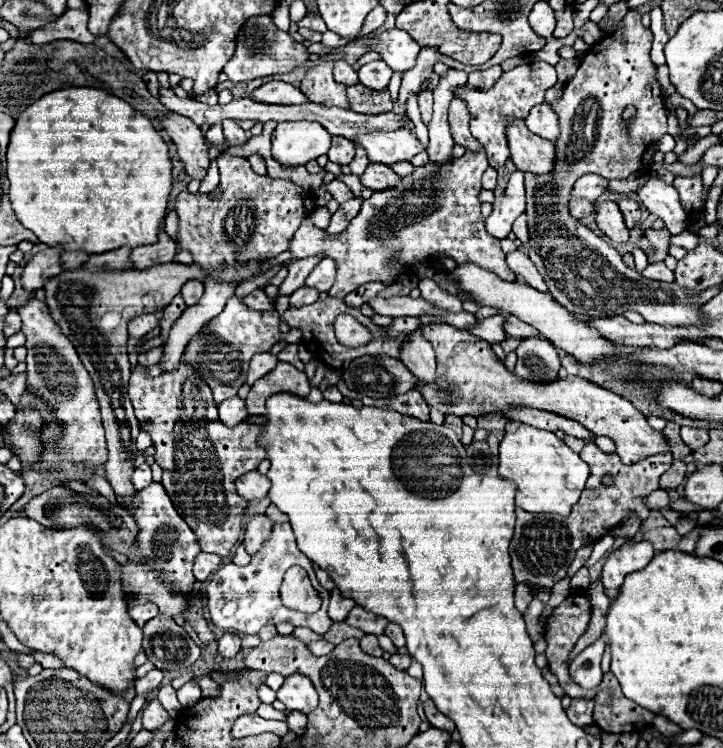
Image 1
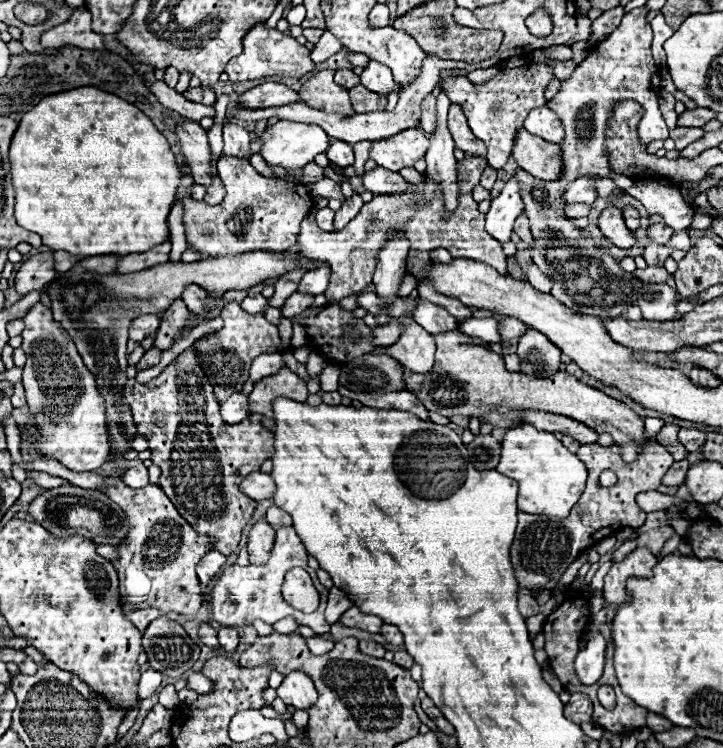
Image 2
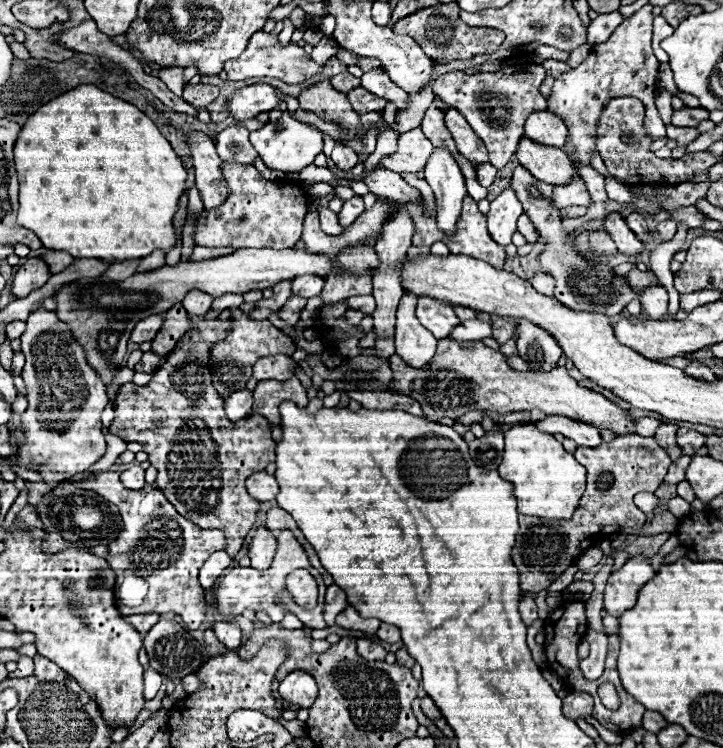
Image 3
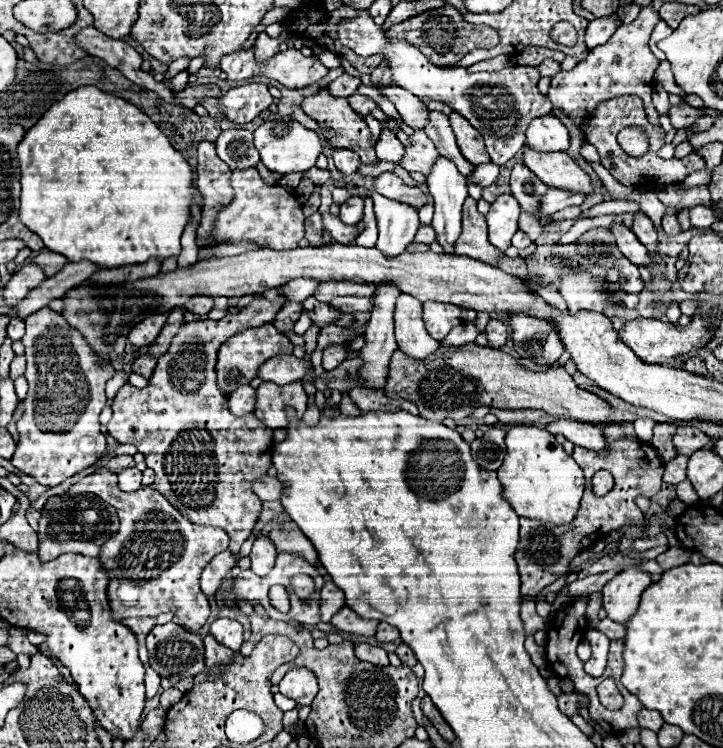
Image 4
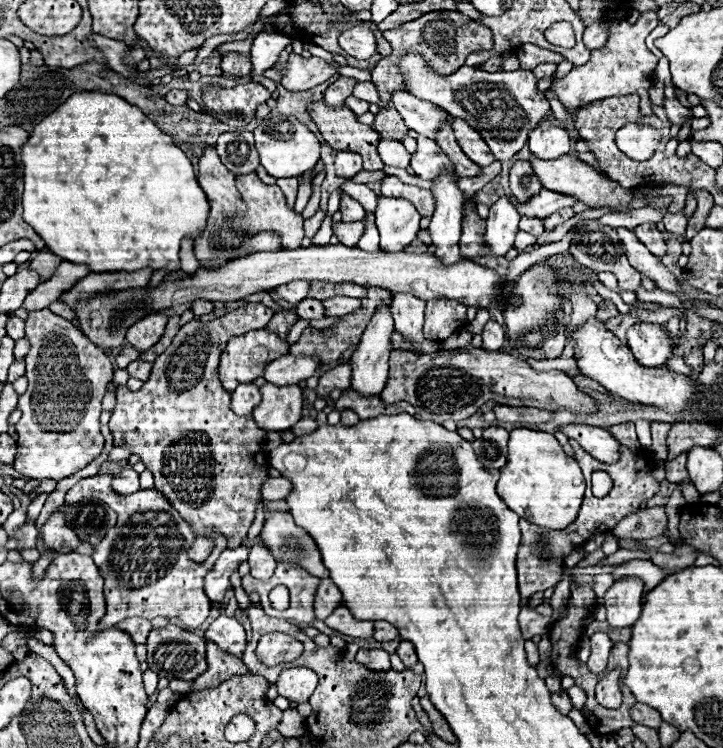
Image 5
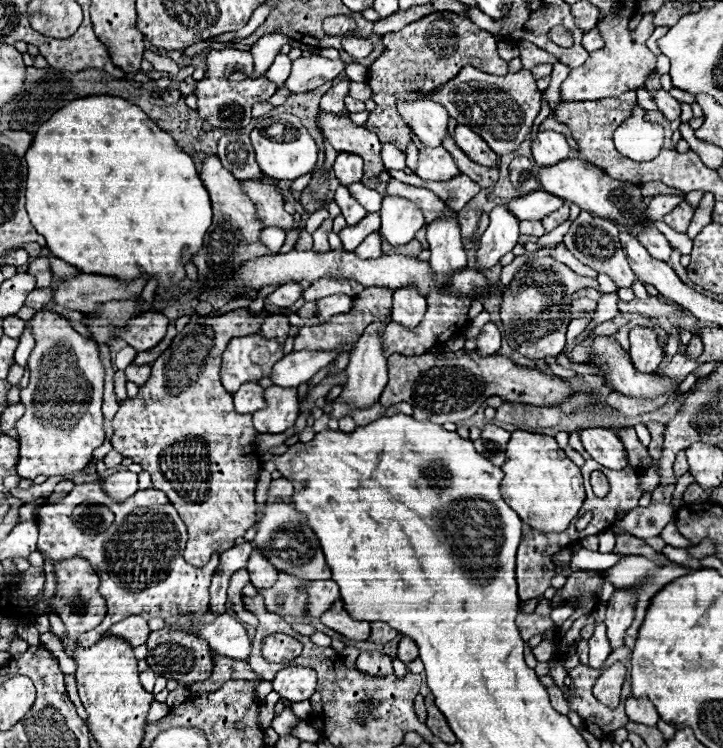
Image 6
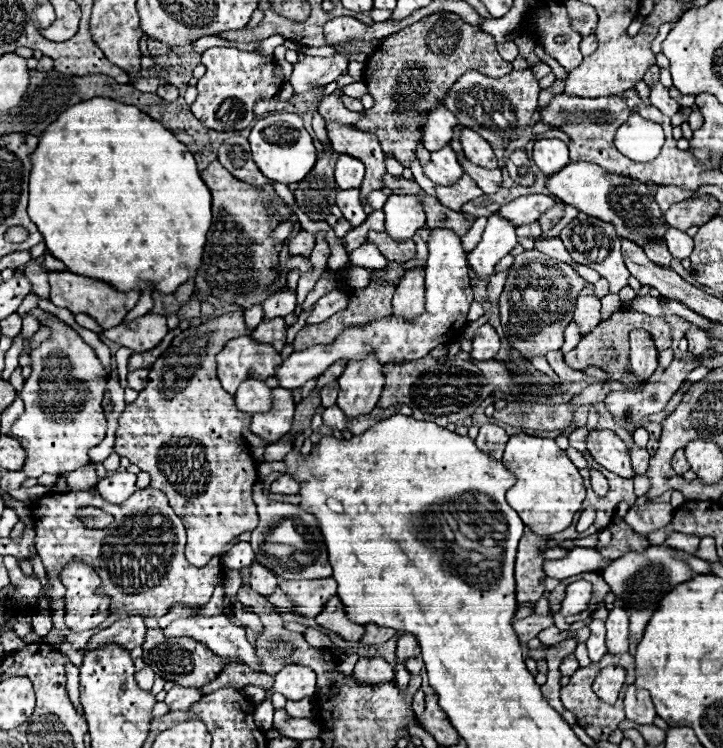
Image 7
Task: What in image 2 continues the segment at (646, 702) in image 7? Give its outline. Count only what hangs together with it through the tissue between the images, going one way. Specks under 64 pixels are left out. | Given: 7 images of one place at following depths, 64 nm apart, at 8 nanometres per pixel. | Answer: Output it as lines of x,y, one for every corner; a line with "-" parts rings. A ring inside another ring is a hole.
648,714
648,728
652,728
654,732
666,732
672,728
672,722
666,722
666,718
662,718
660,714

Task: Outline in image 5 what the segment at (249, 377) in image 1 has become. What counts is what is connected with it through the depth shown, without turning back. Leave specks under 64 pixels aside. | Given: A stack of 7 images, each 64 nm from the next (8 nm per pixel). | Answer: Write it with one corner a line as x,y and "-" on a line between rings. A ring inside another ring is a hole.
286,354
270,362
264,370
264,378
276,386
292,386
302,380
308,380
316,372
318,362
314,356
292,356

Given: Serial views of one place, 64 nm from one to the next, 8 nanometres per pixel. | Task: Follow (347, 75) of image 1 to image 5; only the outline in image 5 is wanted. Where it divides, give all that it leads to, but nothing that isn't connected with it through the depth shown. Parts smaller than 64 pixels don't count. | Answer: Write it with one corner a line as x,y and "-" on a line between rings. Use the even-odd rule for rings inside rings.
340,76
334,84
328,86
328,90
324,92
324,100
328,106
342,106
344,100
352,94
356,80
354,78
344,78

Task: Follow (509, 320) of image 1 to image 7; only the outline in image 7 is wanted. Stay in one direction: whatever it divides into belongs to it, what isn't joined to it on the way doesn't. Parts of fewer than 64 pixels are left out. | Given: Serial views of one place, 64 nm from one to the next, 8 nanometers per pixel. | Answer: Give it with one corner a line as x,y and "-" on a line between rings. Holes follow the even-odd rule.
484,324
478,328
478,332
472,338
472,358
478,360
486,360
486,358
494,358
494,354
500,350
500,338
496,334
496,330
490,324

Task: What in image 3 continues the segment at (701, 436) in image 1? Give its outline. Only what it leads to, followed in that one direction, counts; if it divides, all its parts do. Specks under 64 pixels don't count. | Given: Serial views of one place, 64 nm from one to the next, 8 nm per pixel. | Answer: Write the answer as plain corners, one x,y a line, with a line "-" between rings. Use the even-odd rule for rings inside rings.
680,428
678,430
678,446
682,448
682,452
696,452
704,446
706,440
702,440
702,434
696,430
688,430
688,428

